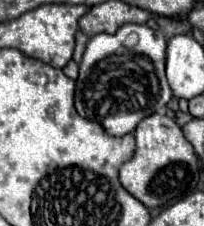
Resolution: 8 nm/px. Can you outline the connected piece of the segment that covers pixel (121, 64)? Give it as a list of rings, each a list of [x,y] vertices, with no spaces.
[[[126,23],[114,35],[106,33],[94,35],[86,45],[80,63],[80,75],[76,79],[76,111],[90,121],[102,123],[104,129],[114,137],[132,133],[144,117],[164,109],[166,103],[172,99],[172,89],[164,73],[164,55],[166,55],[166,39],[162,31],[154,31],[148,25]]]

